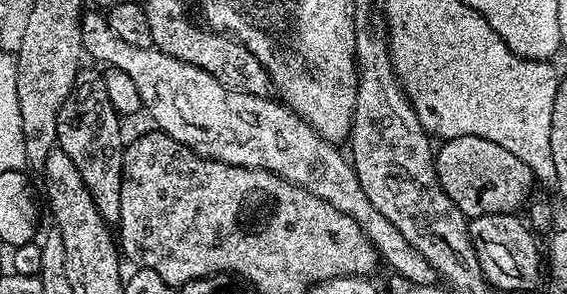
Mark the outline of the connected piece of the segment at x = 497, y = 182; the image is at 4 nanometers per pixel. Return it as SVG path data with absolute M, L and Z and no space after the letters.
M461 135L457 139L446 139L443 145L438 146L435 153L435 170L439 185L449 199L457 206L468 219L479 216L497 215L498 213L515 213L519 211L523 204L528 204L527 196L531 193L531 188L536 188L537 182L533 171L513 151L505 151L501 143L489 143L489 139L481 139L477 135Z

